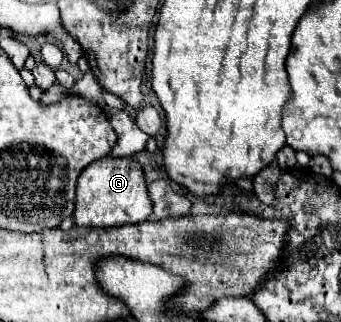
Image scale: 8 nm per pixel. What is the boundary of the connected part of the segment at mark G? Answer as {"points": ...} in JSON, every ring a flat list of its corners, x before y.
{"points":[[105,156,91,162,77,182,77,204,73,220,79,226,111,228,121,224,139,224,151,214,151,198,147,192,143,166,135,158,111,158]]}

